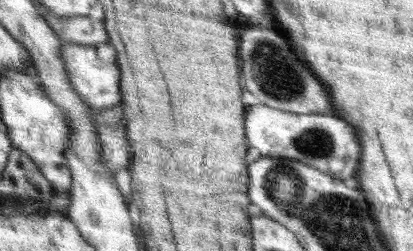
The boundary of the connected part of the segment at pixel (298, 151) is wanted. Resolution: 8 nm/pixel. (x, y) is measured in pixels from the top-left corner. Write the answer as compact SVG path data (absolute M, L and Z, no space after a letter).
M255 102L247 105L243 125L247 145L249 143L249 147L259 149L261 155L293 157L293 160L338 180L346 181L358 172L357 165L361 158L359 141L353 127L334 113L289 113Z

